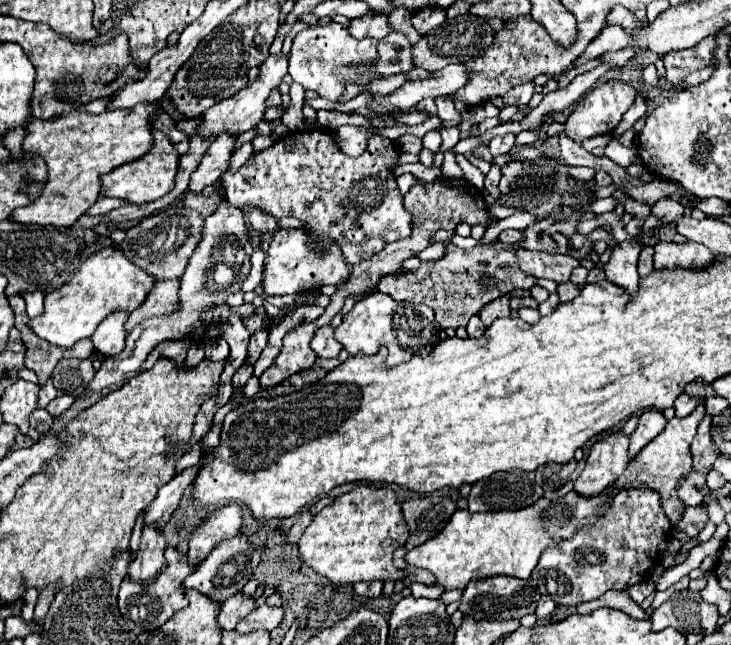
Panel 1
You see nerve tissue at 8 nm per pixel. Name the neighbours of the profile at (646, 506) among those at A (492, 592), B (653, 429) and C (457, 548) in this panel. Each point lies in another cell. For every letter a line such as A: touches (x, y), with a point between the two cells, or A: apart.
A: touches (535, 585)
B: apart
C: touches (585, 526)

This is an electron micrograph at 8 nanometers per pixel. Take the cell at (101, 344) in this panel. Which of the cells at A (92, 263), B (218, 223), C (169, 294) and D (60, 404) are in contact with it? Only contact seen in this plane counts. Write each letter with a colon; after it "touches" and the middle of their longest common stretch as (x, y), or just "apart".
A: touches (107, 317)
B: touches (122, 350)
C: touches (126, 324)
D: apart

